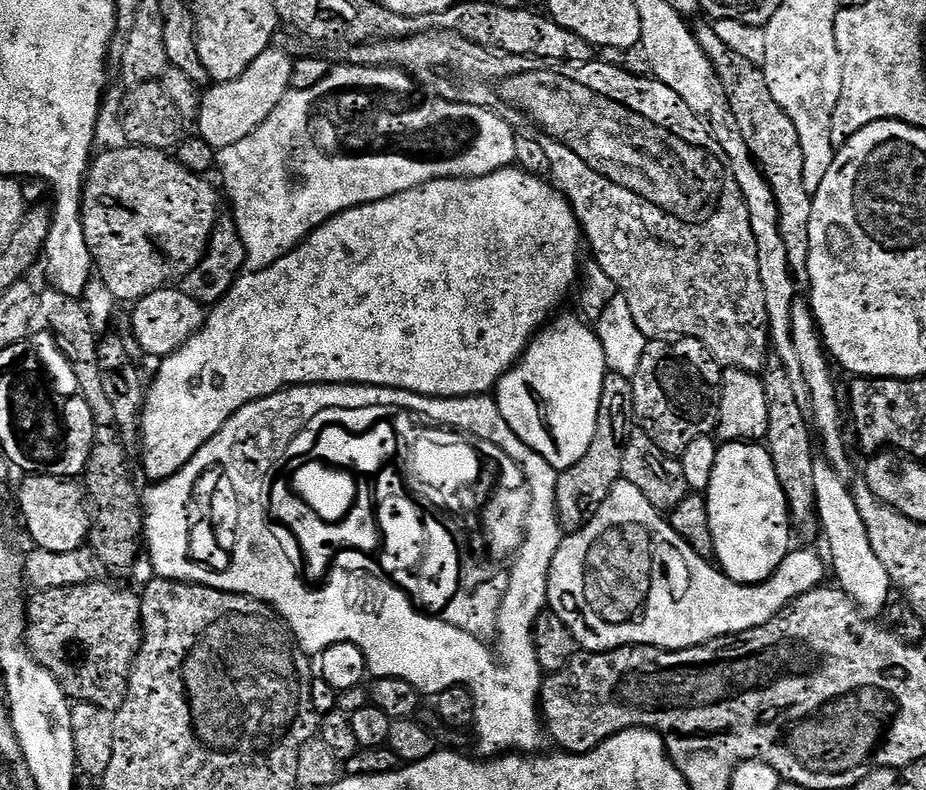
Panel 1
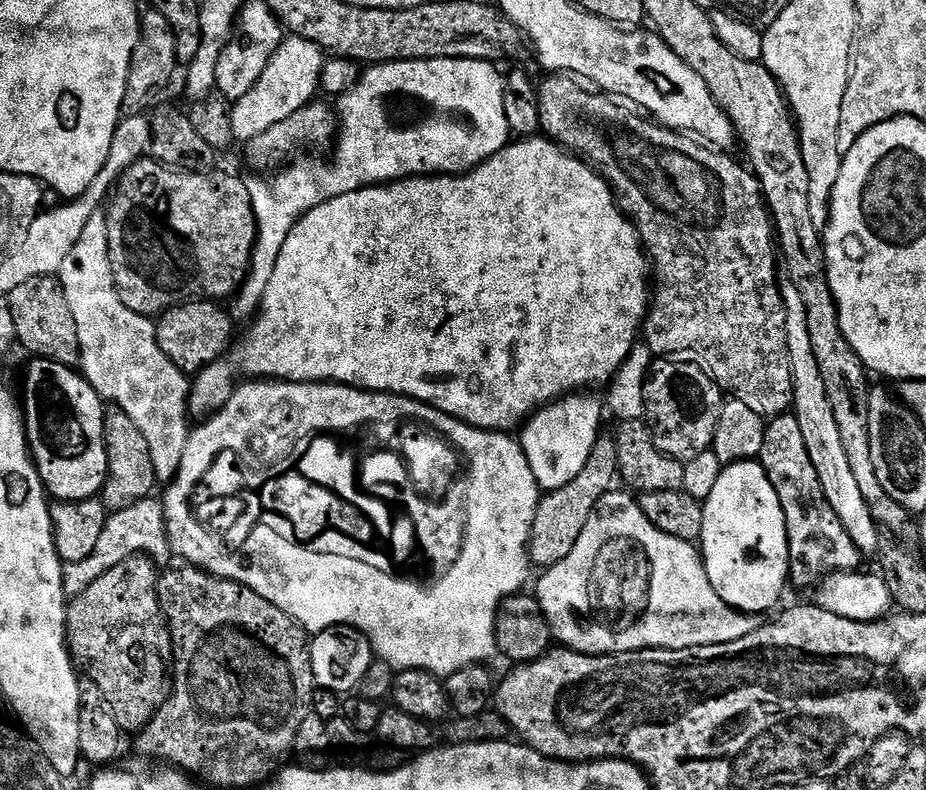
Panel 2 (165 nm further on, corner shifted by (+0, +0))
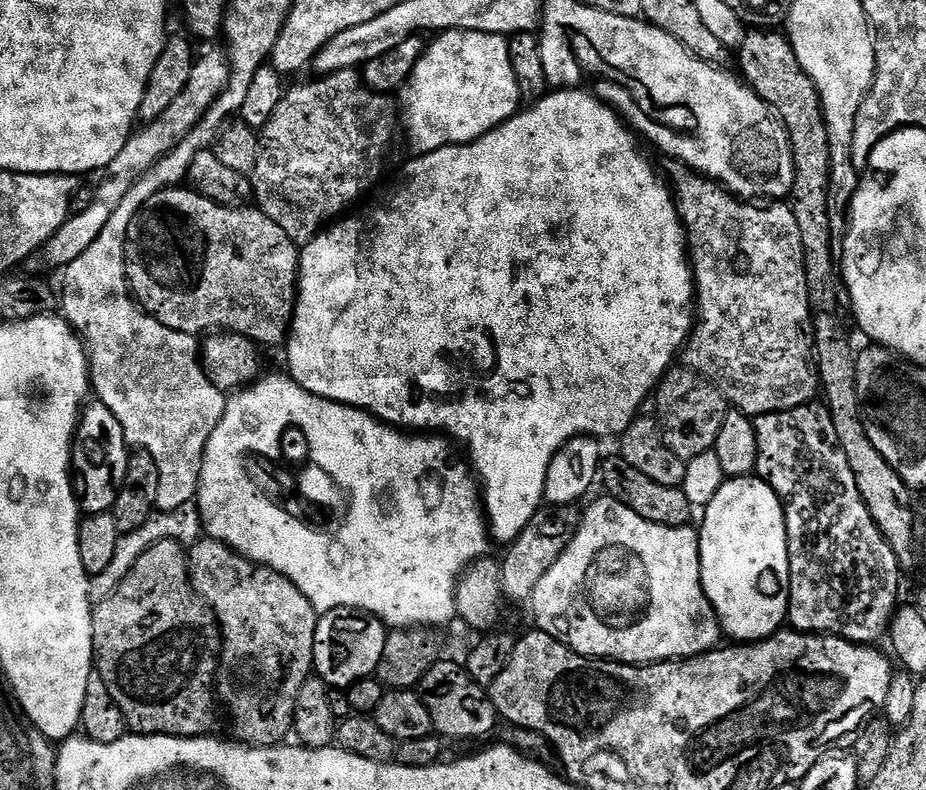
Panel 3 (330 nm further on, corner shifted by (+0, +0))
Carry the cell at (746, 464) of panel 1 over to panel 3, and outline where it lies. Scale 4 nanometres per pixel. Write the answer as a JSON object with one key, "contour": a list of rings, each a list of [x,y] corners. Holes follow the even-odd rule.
{"contour":[[[753,474],[751,476],[733,476],[725,479],[720,486],[718,494],[714,494],[708,507],[703,509],[704,525],[699,525],[700,533],[700,581],[704,587],[706,598],[712,604],[712,609],[720,621],[720,631],[725,637],[729,636],[732,642],[755,642],[757,640],[766,640],[775,632],[781,631],[785,627],[788,619],[788,587],[790,586],[790,566],[788,565],[788,535],[786,526],[782,523],[782,505],[780,495],[772,489],[765,480]]]}

